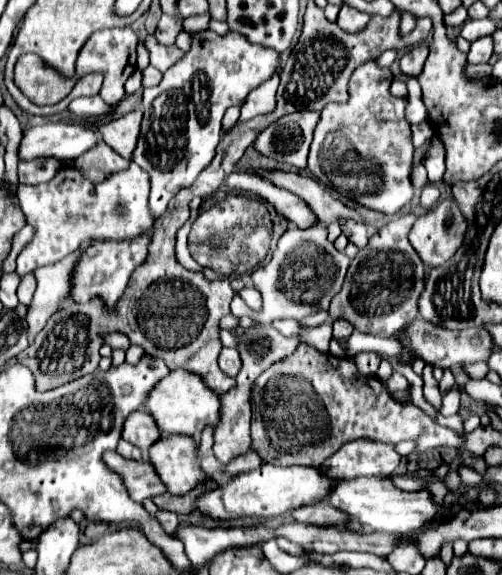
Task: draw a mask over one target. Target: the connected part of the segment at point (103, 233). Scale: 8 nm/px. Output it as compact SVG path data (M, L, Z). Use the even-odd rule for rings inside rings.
M131 163L127 171L119 171L103 183L83 179L75 167L63 167L57 175L43 185L19 185L19 205L27 223L35 229L33 239L17 257L17 273L27 275L37 267L61 261L73 253L83 239L133 239L151 231L153 217L147 207L149 175ZM121 207L121 213L117 213Z

